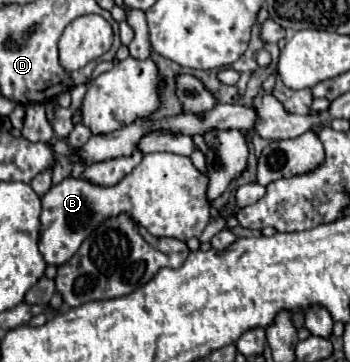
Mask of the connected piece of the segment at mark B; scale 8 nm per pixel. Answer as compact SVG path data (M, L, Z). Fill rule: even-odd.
M170 152L144 154L142 162L114 186L96 186L88 180L68 176L60 184L52 184L42 196L40 254L46 264L62 266L62 262L68 262L76 254L78 246L94 228L118 214L128 214L130 220L144 226L156 238L198 238L210 222L206 188L208 178L192 164L192 160Z

